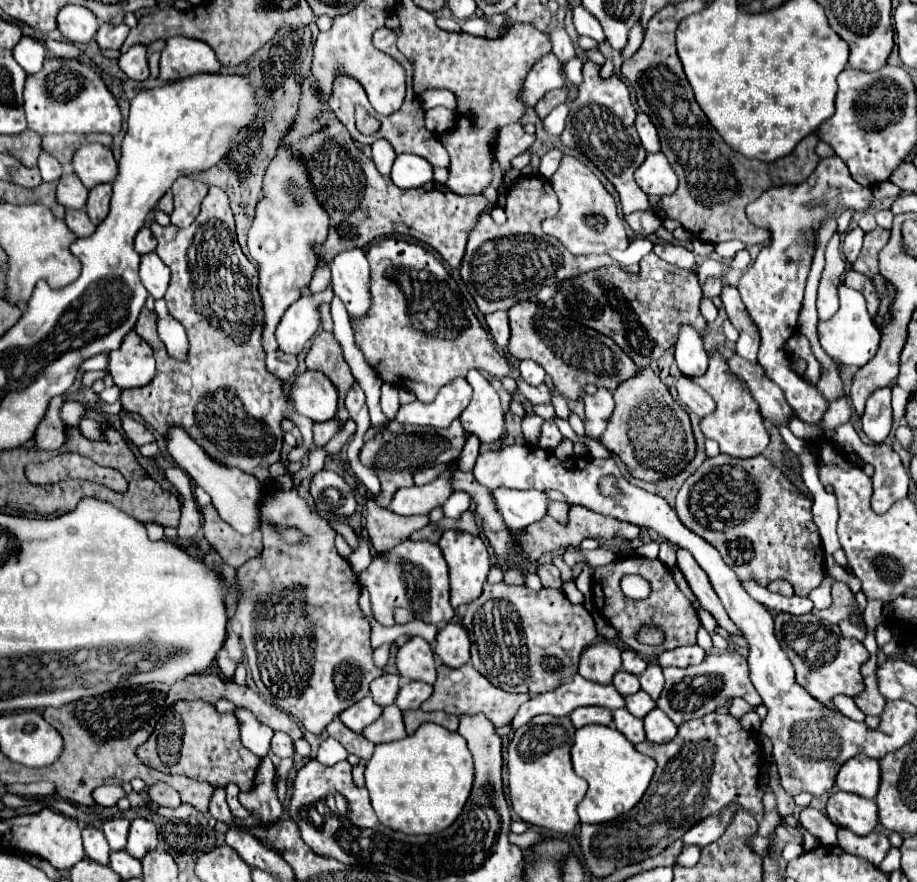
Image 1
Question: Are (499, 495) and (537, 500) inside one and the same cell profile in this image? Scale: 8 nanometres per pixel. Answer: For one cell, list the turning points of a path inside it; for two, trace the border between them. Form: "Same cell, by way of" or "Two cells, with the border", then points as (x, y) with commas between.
Same cell, by way of (518, 499)

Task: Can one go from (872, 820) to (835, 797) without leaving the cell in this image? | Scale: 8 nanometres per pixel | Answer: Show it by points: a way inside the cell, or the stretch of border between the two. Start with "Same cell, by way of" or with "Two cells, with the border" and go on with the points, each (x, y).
Same cell, by way of (854, 807)

